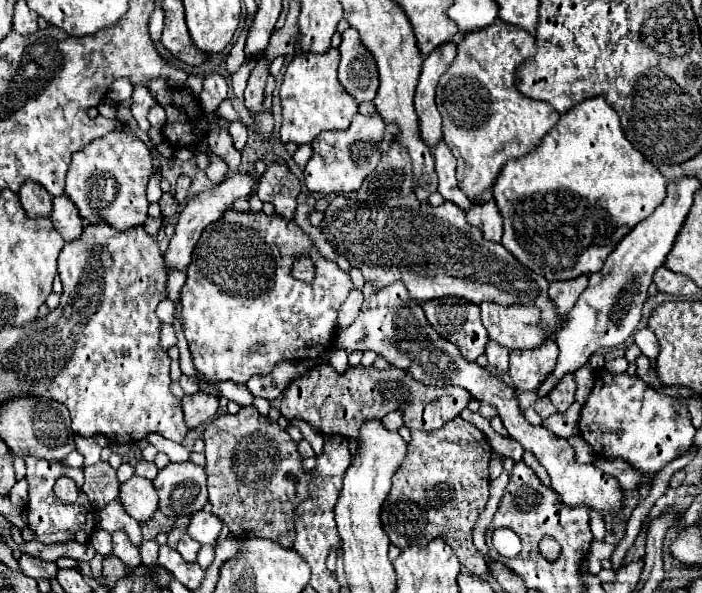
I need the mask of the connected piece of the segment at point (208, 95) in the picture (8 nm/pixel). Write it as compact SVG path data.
M208 74L204 80L204 90L200 94L200 106L206 112L214 112L216 106L228 98L226 80L220 74Z

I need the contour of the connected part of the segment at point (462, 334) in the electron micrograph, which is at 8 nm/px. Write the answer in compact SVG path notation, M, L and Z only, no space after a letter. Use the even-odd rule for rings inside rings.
M448 296L440 300L426 300L420 304L432 328L446 340L454 342L462 356L474 362L484 354L488 342L486 328L480 320L480 308L458 296Z

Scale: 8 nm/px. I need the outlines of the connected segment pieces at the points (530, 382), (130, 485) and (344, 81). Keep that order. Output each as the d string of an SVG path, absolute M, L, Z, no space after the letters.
M546 340L534 350L512 350L510 352L510 382L516 390L536 390L540 382L552 372L556 364L558 348L554 340Z
M132 476L128 482L124 482L120 486L120 500L124 504L124 510L140 524L150 522L154 512L158 510L158 494L152 480L146 478Z
M348 28L342 34L340 44L340 68L338 80L358 102L374 100L378 90L378 68L374 56L360 42L360 36L354 28Z

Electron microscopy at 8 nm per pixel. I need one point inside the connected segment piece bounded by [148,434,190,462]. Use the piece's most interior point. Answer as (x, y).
(176, 452)

